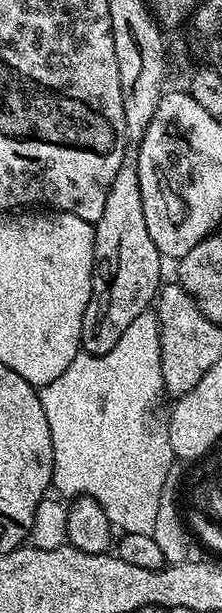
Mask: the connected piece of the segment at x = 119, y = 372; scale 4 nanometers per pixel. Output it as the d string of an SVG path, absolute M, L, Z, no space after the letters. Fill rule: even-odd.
M151 309L142 312L142 316L138 316L138 320L134 320L130 324L130 328L126 328L126 332L122 332L118 344L114 344L114 348L110 348L110 352L105 354L77 354L75 360L70 364L70 368L66 368L66 372L62 372L62 376L58 376L58 380L54 380L50 384L46 384L40 391L40 403L42 404L42 412L46 412L46 424L50 424L50 440L54 444L54 472L52 473L52 486L60 494L65 494L68 500L79 498L93 498L98 500L98 504L102 504L102 512L106 512L109 518L112 514L112 498L108 498L108 494L120 494L120 490L112 490L112 482L116 482L116 478L120 478L120 474L124 474L124 470L152 470L152 474L148 474L148 482L156 482L156 494L162 496L164 485L166 484L166 476L173 473L174 462L168 459L168 451L171 450L170 444L166 441L152 423L152 413L156 410L160 398L165 397L164 393L164 377L162 376L162 352L160 351L160 322L157 320L155 313Z

